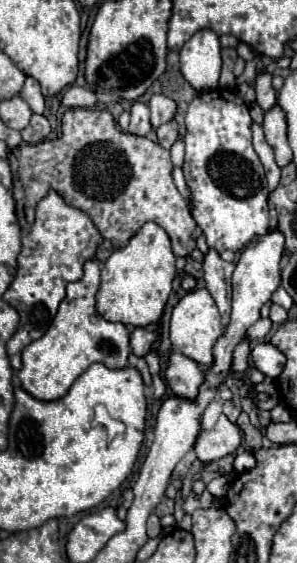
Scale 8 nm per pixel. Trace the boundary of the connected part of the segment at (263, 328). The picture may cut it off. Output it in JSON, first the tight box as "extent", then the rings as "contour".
{"extent":[247,319,273,341],"contour":[[[259,319],[257,323],[253,323],[253,325],[247,329],[247,337],[261,341],[261,339],[267,337],[267,333],[271,331],[271,327],[273,327],[273,323],[271,323],[269,319]]]}

